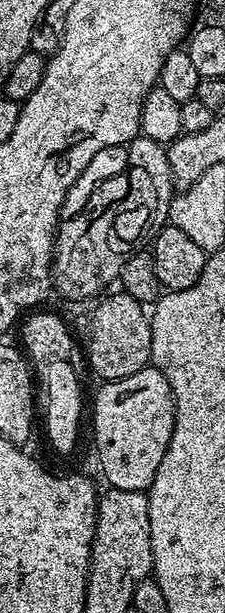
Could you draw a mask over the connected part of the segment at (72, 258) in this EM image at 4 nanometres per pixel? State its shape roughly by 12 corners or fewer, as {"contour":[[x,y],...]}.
{"contour":[[137,136],[127,170],[61,221],[52,281],[95,299],[173,200],[167,149]]}

